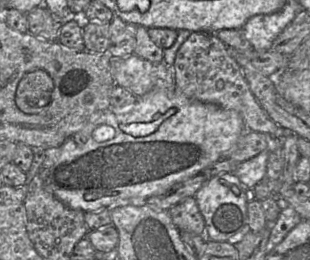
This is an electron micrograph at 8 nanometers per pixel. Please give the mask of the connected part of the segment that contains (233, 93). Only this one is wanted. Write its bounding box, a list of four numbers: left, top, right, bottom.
[172,32,293,139]

